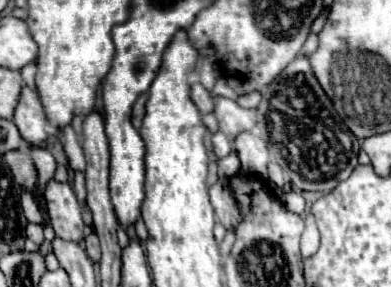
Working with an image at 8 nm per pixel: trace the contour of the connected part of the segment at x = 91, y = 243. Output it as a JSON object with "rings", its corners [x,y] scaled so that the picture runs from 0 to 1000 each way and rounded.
{"rings":[[[238,808],[233,822],[217,829],[217,871],[223,871],[223,892],[243,913],[253,913],[253,885],[258,885],[258,864],[253,864],[253,829],[248,815]]]}

